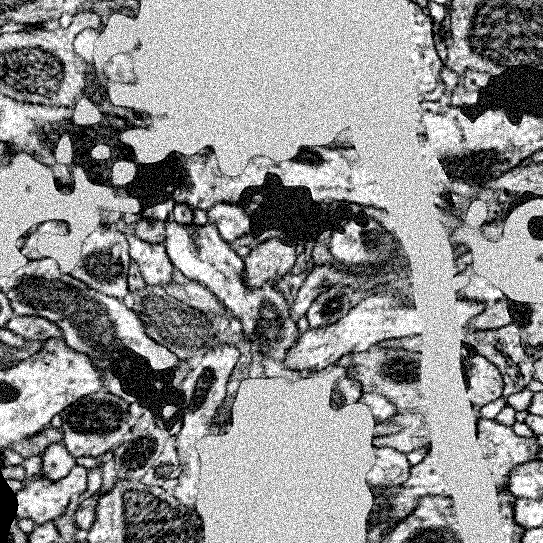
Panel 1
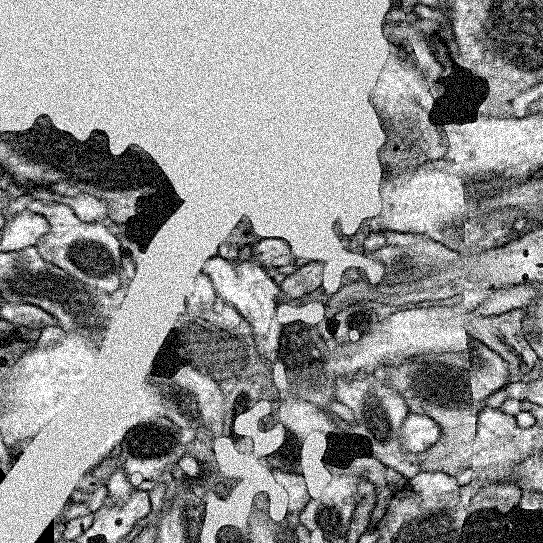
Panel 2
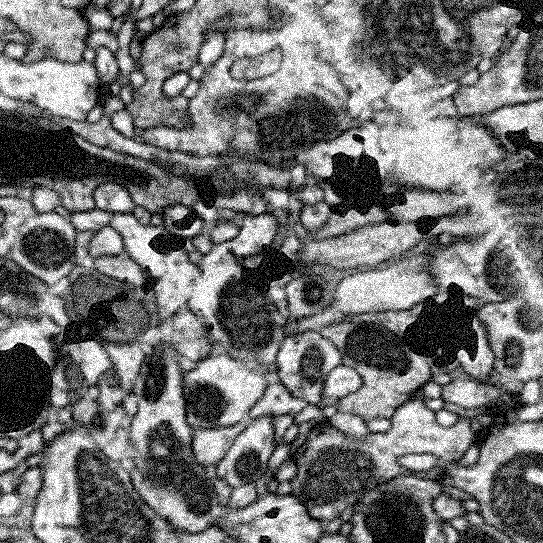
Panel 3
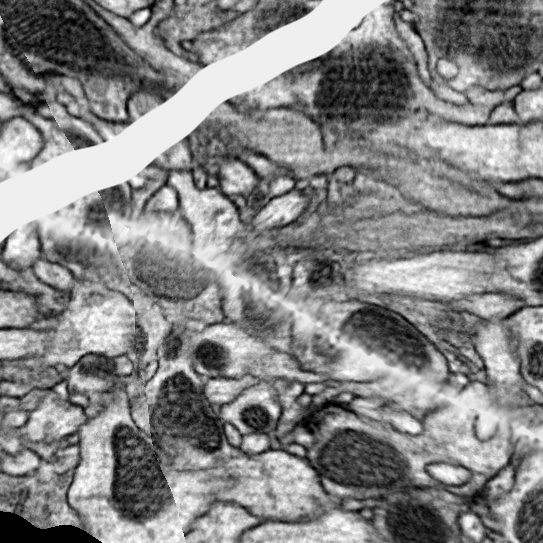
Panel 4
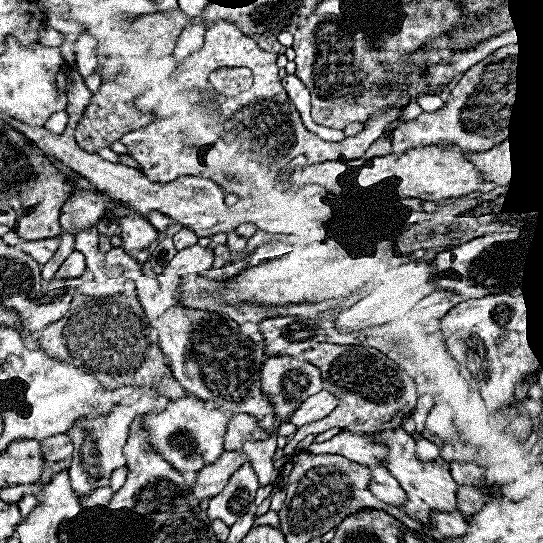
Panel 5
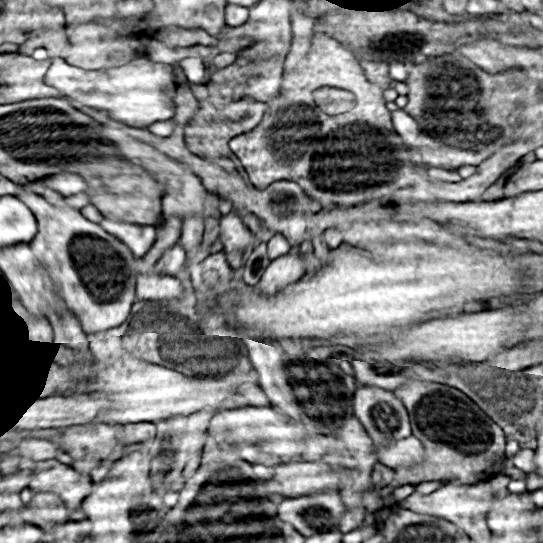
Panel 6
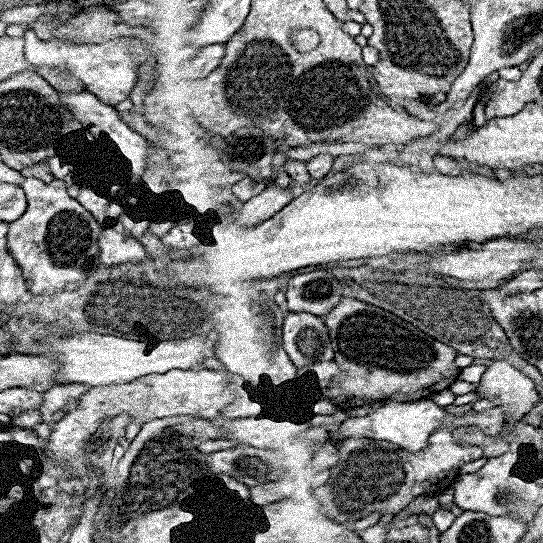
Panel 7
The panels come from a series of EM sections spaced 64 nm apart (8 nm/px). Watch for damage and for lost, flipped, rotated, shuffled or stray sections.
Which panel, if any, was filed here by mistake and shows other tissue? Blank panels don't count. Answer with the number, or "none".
none

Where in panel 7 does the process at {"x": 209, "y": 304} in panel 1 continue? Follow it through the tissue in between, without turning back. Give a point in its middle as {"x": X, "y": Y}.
{"x": 114, "y": 247}

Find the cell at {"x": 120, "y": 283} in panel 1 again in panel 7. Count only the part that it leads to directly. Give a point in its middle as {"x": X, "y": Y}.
{"x": 58, "y": 243}

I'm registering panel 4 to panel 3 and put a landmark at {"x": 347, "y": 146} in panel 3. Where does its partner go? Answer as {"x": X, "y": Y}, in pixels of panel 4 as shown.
{"x": 385, "y": 131}

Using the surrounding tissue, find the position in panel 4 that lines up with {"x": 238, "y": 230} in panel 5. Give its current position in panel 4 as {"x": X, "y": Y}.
{"x": 338, "y": 172}

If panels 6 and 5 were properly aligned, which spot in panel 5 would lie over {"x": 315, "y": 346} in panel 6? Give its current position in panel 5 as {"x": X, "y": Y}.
{"x": 273, "y": 320}

